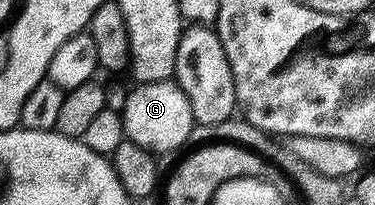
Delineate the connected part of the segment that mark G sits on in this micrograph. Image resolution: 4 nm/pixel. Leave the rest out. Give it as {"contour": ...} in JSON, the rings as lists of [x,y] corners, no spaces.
{"contour":[[[177,82],[138,83],[135,88],[135,91],[127,97],[126,104],[123,105],[122,111],[120,110],[123,131],[130,127],[130,134],[127,135],[126,139],[134,135],[131,141],[133,142],[135,139],[138,139],[136,145],[151,153],[174,151],[177,147],[184,146],[185,143],[189,141],[190,134],[196,131],[196,124],[192,117],[192,109],[188,105],[188,97],[184,97],[184,93],[178,88]]]}

